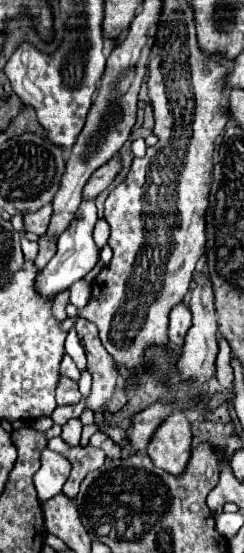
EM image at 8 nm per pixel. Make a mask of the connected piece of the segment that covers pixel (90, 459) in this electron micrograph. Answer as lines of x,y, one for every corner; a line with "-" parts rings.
59,436
51,438
47,442
47,448
53,452
59,452
61,456
65,456
71,462
71,476
63,486
63,494
67,494
71,498
79,492
81,480
105,462
105,454
101,454
101,450
97,450
93,446
69,446

